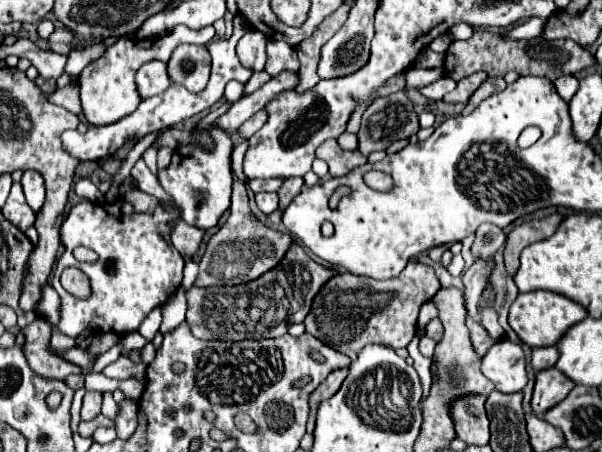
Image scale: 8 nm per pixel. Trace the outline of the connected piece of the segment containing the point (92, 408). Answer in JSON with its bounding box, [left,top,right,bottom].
[81,391,103,421]

